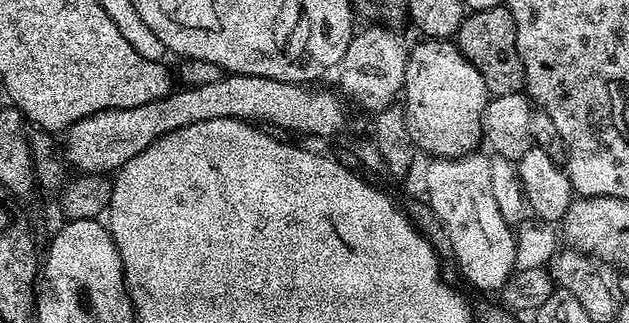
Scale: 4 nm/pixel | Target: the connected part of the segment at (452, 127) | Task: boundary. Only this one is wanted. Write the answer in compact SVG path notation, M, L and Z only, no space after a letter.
M430 38L420 41L407 53L405 105L412 142L435 158L468 156L483 140L483 111L489 99L485 82L463 57L458 43Z

